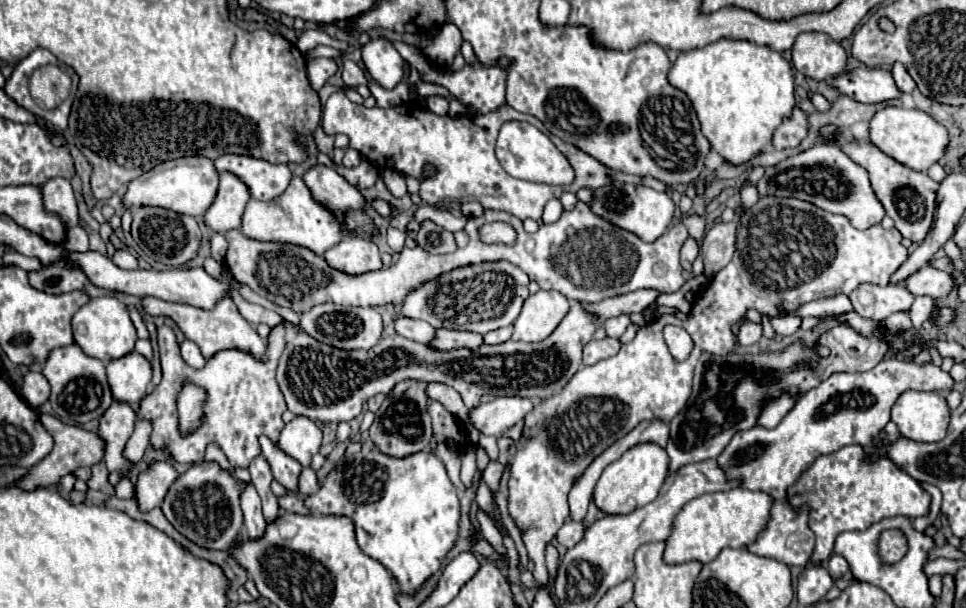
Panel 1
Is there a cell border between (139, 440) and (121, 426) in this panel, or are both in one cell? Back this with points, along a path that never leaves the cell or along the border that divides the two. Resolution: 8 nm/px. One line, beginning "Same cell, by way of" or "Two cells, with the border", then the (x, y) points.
Two cells, with the border (137, 417), (133, 434), (130, 436), (124, 450), (124, 456), (137, 465)

